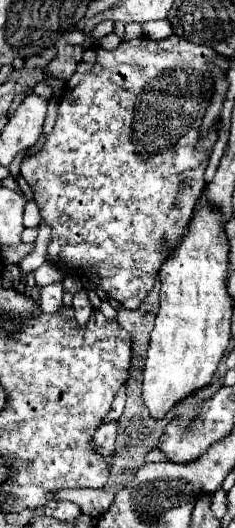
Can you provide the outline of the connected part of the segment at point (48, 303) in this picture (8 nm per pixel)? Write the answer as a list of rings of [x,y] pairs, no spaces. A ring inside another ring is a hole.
[[[51,283],[51,285],[41,287],[41,293],[39,293],[41,309],[43,311],[57,311],[63,305],[61,297],[63,297],[63,283]]]

